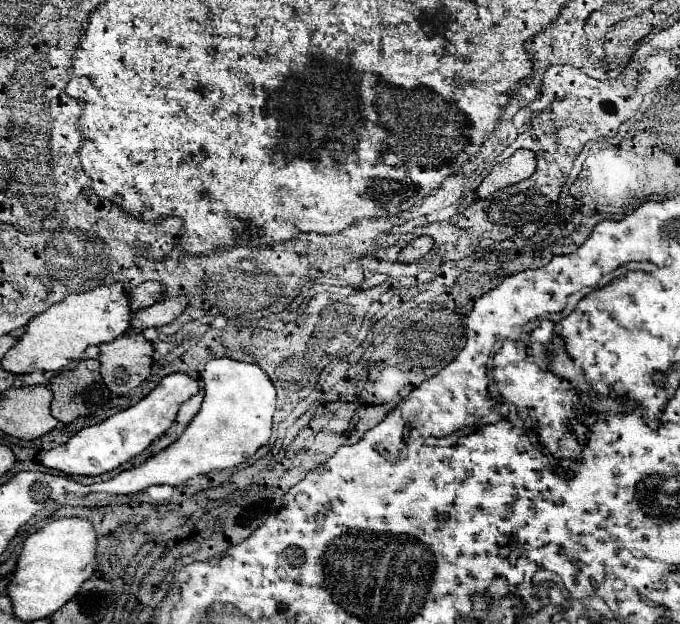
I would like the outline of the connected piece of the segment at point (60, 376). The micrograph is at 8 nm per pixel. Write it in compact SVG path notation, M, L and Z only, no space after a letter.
M87 359L87 361L79 361L77 367L67 369L57 373L51 383L49 389L53 391L53 401L51 401L51 413L57 421L61 423L71 423L77 417L83 415L91 415L95 409L99 409L101 405L105 405L109 401L109 389L105 387L101 375L99 375L99 361L97 359Z

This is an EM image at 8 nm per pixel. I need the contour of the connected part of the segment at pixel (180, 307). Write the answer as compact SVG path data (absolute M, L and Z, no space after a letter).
M181 295L181 297L167 297L167 299L157 301L155 305L147 307L147 309L139 309L133 315L133 319L131 319L131 327L143 331L147 327L167 325L167 323L175 321L185 311L187 305L189 305L189 301L187 301L185 295Z

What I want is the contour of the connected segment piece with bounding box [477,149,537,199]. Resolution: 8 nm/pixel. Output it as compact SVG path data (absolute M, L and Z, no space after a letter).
M529 149L515 151L509 159L505 159L503 163L499 163L491 169L491 173L485 177L485 181L477 187L477 197L485 199L491 193L495 193L497 189L509 187L513 183L519 183L519 181L531 177L535 173L535 167L537 167L537 159Z

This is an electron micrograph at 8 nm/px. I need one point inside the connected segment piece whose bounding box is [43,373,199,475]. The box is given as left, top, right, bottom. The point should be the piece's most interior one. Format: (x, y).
(103, 447)

